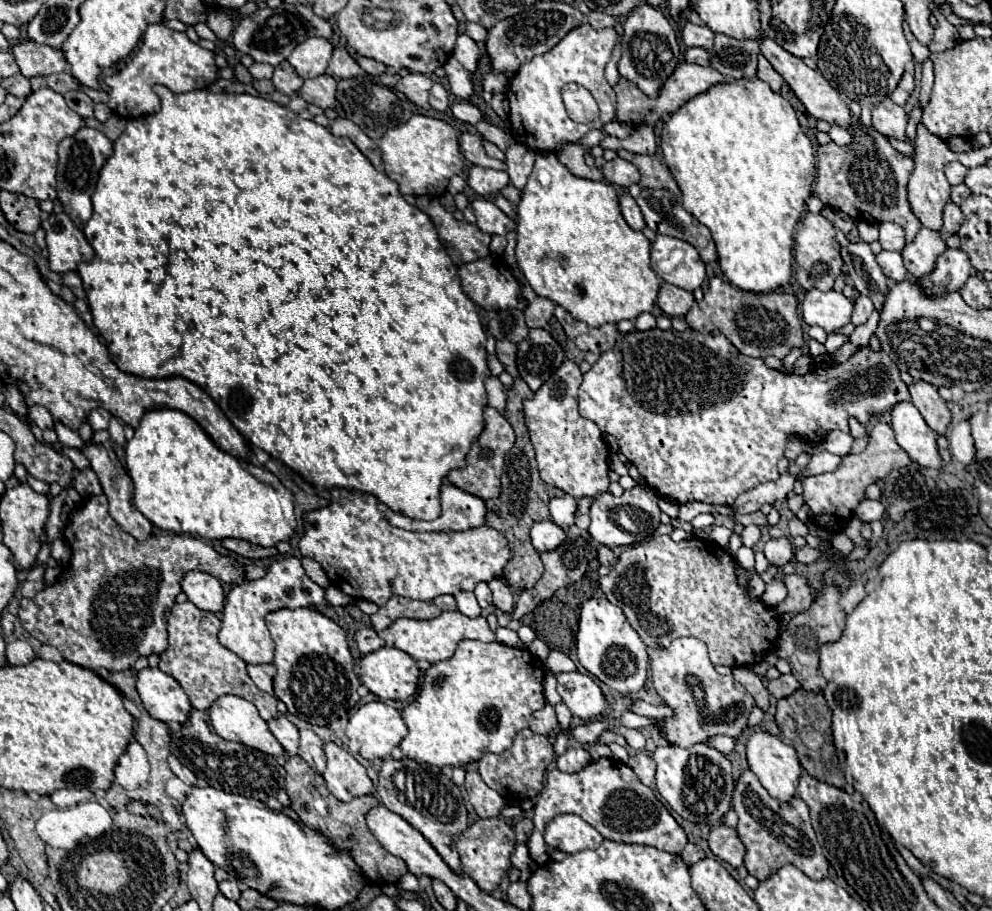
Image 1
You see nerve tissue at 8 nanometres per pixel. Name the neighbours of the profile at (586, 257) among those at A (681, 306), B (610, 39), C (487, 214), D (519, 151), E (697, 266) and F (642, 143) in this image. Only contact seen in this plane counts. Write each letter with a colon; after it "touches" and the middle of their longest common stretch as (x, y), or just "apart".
A: touches (658, 292)
B: touches (545, 152)
C: touches (515, 224)
D: touches (530, 172)
E: touches (650, 265)
F: apart

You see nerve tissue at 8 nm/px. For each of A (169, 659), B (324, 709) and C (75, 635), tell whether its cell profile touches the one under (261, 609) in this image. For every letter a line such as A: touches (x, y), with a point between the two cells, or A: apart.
A: touches (226, 646)
B: touches (268, 627)
C: touches (238, 583)

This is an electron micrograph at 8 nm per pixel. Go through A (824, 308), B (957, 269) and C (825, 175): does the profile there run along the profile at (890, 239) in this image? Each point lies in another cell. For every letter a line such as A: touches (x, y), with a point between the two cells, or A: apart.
A: apart
B: apart
C: touches (900, 226)

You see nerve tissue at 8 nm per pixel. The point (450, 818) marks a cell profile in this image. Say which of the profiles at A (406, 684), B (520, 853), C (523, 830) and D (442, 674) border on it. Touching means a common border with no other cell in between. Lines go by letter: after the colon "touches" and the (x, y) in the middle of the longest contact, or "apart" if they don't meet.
A: apart
B: apart
C: apart
D: touches (422, 762)

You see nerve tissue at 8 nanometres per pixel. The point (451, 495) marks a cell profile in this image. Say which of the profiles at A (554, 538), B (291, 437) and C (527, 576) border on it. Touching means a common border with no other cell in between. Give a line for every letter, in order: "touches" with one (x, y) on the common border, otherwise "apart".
A: apart
B: touches (422, 519)
C: touches (486, 513)

